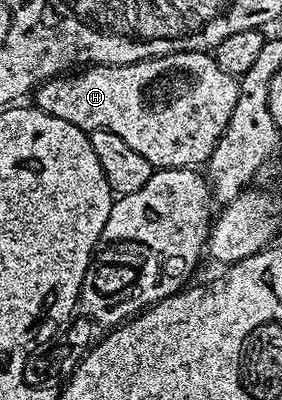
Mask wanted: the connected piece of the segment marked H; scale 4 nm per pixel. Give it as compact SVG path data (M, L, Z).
M175 52L165 56L152 56L149 60L139 60L133 64L97 64L85 67L75 74L55 76L34 89L34 97L36 96L34 104L35 107L41 108L46 114L54 114L54 118L62 118L62 122L70 122L86 133L91 134L101 128L118 134L118 138L122 138L122 142L127 142L134 150L138 150L138 154L142 154L142 158L146 158L146 162L150 162L153 169L190 168L203 165L210 158L214 146L220 141L226 126L230 122L230 114L234 114L234 102L238 102L239 93L239 79L231 76L226 70L222 70L222 66L218 66L215 55L208 52Z

